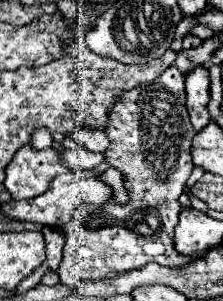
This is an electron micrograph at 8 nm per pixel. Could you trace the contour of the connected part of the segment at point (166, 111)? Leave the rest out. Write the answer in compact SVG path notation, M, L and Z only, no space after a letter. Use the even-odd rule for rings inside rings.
M171 65L159 79L149 83L147 87L135 87L123 93L123 99L113 107L111 121L107 125L107 137L111 139L109 151L105 151L107 163L123 173L125 189L129 191L129 205L115 205L113 199L103 207L79 207L75 217L63 227L65 233L65 247L63 247L63 261L57 269L61 283L77 285L81 281L103 279L115 275L119 271L139 269L145 263L153 261L167 267L185 265L187 257L175 251L173 231L179 223L179 195L183 193L185 181L193 171L191 159L191 141L195 137L195 129L189 119L189 111L185 105L185 75Z

